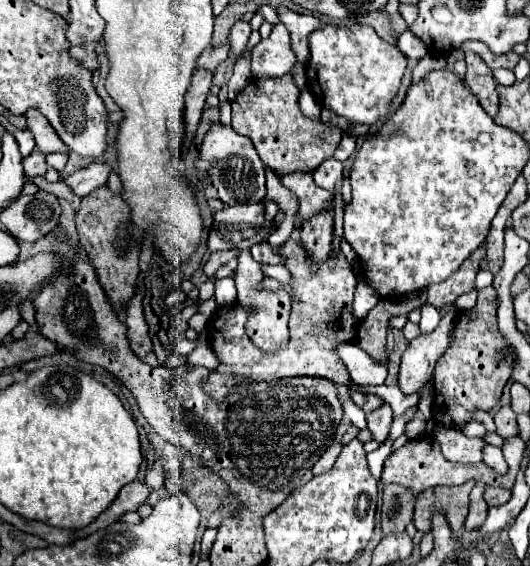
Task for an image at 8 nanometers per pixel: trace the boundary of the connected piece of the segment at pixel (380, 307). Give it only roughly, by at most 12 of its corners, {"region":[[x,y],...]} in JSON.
{"region":[[427,290],[379,300],[363,320],[357,344],[387,360],[391,316],[407,316],[427,302]]}

